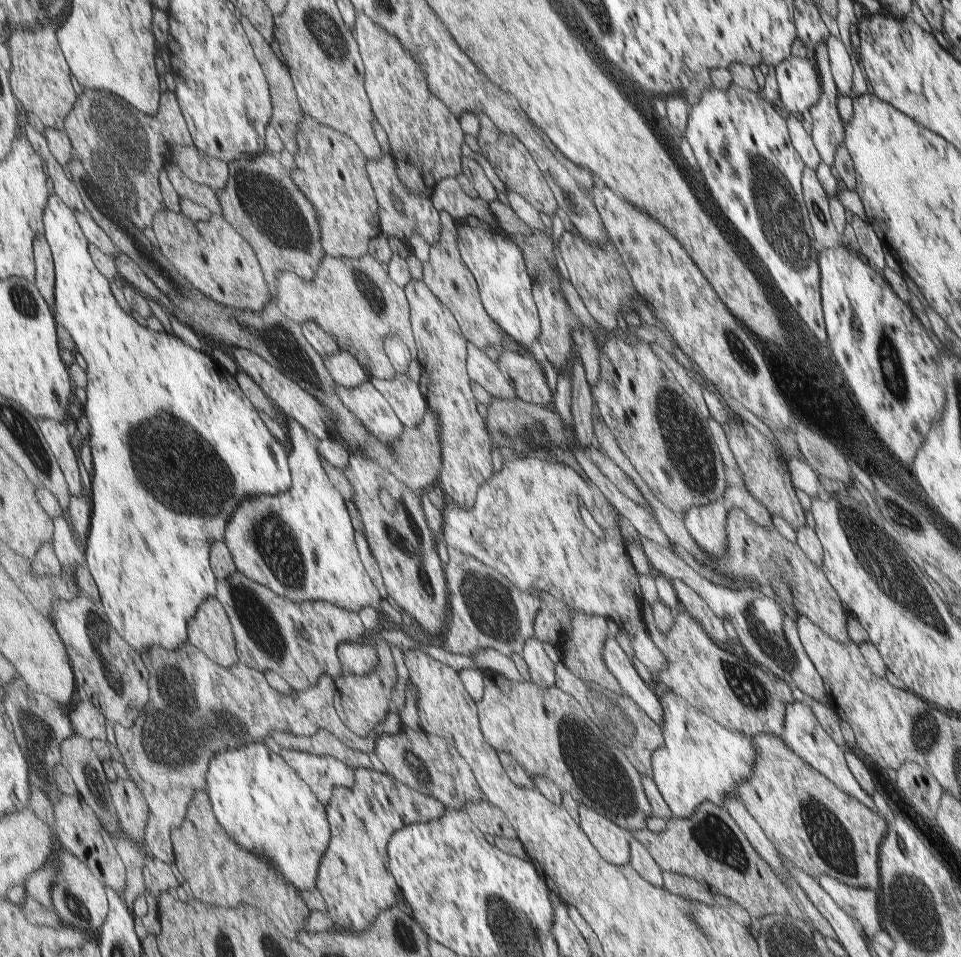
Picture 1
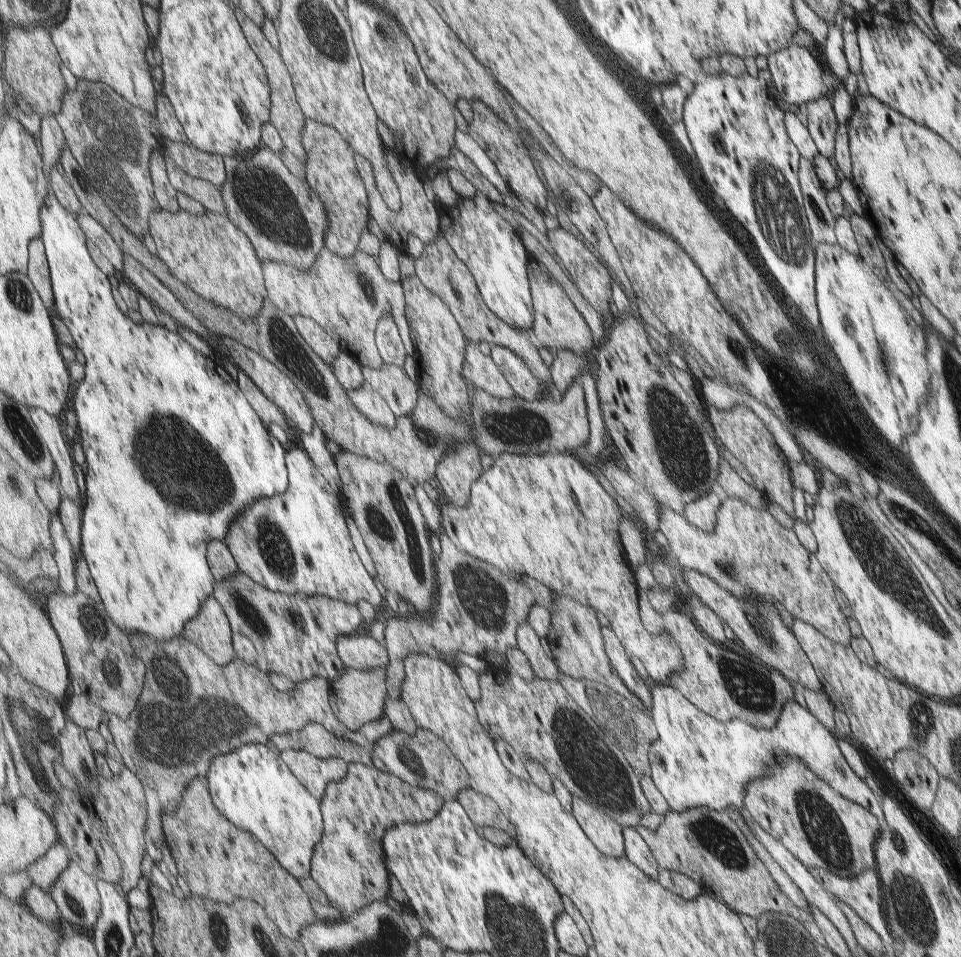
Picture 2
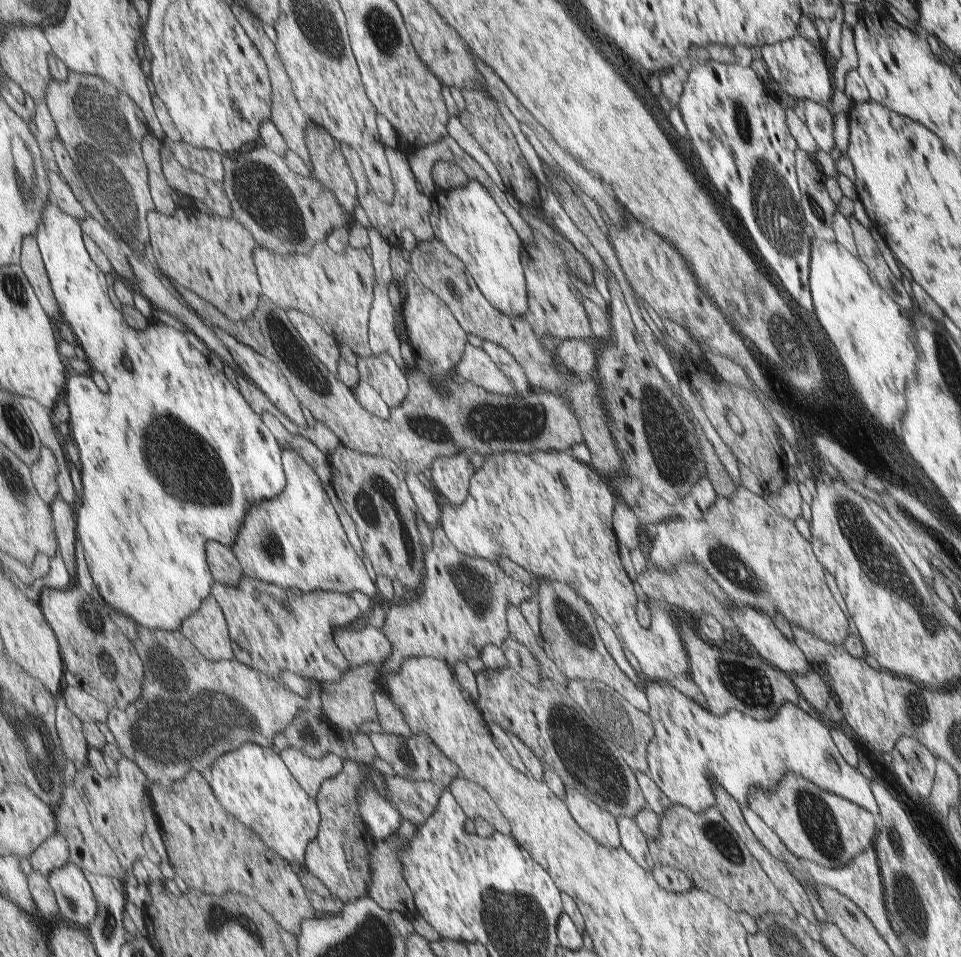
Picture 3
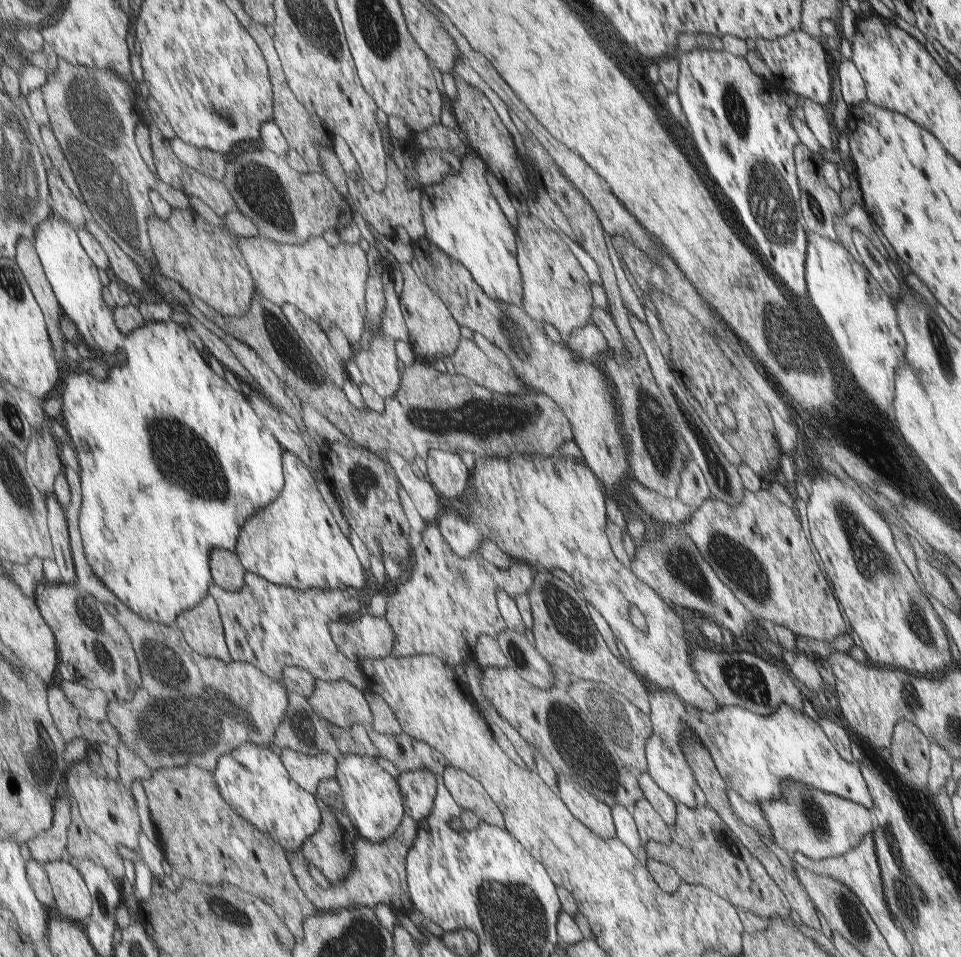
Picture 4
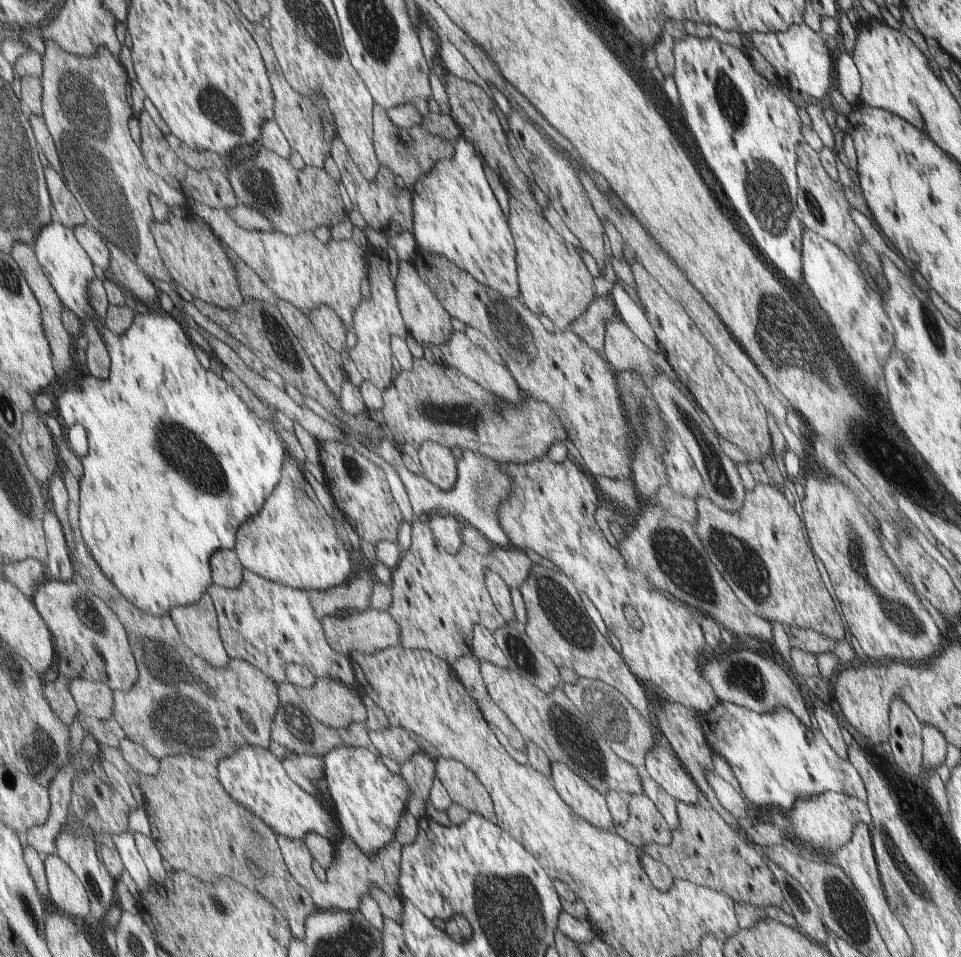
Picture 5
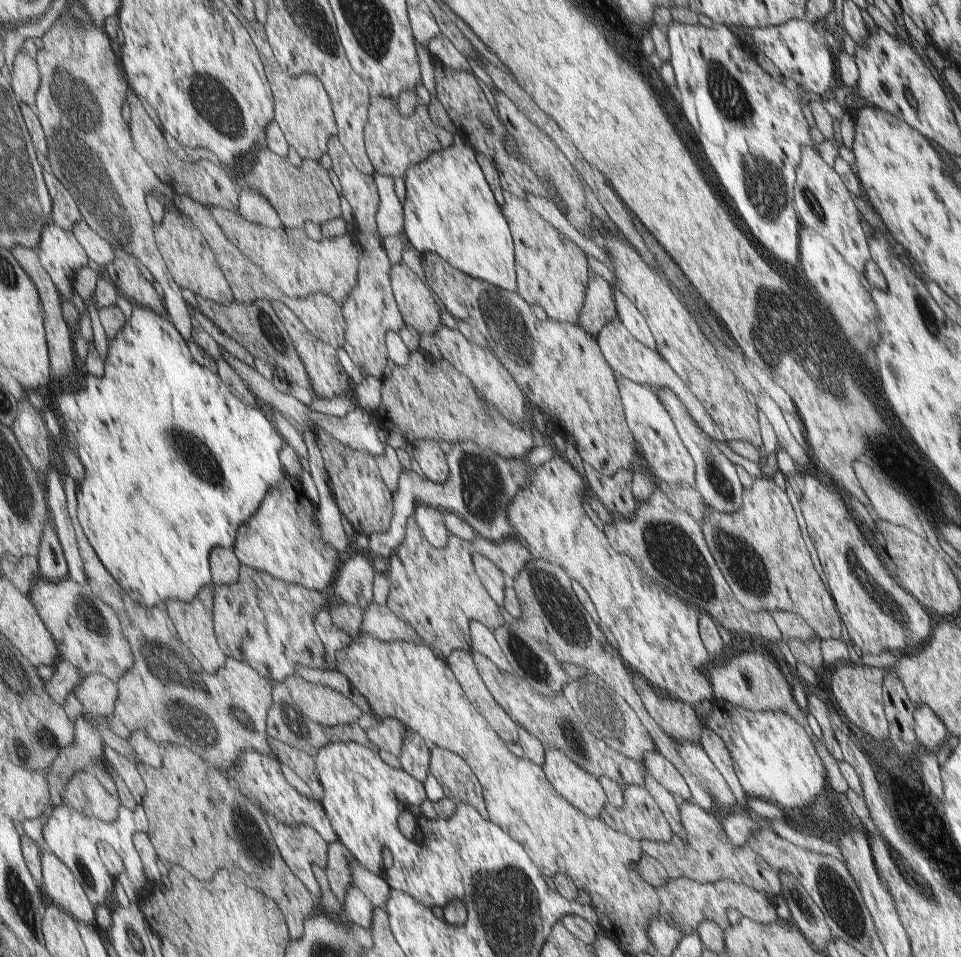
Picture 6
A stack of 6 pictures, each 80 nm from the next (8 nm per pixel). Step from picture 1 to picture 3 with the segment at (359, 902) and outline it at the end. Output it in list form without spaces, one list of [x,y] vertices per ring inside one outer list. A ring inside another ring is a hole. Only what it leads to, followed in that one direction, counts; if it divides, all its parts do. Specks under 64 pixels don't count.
[[[345,760],[343,772],[326,780],[317,798],[322,823],[317,838],[309,843],[306,866],[326,886],[329,894],[343,904],[370,896],[370,885],[374,876],[372,851],[375,838],[369,835],[358,801],[360,791],[366,788],[369,780],[368,765],[356,760]],[[383,775],[386,783],[386,796],[397,804],[403,820],[411,821],[416,827],[425,824],[438,809],[443,791],[433,781],[410,781],[397,775]]]

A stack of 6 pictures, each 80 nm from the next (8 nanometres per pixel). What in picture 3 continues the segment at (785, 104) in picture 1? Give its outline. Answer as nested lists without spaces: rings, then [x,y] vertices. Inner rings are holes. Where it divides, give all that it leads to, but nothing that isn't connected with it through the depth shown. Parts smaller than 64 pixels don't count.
[[[795,34],[783,42],[763,45],[760,51],[761,61],[765,64],[768,75],[773,78],[773,82],[779,86],[783,94],[791,96],[796,103],[809,99],[824,105],[827,104],[832,92],[829,85],[829,70],[825,66],[824,54],[819,45],[810,43]]]

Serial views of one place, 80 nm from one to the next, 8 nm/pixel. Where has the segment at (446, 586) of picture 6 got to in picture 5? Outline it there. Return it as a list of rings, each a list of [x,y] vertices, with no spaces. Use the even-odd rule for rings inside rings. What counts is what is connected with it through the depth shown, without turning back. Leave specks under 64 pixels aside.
[[[418,518],[411,523],[411,526],[411,548],[400,562],[398,569],[391,573],[393,604],[387,611],[400,626],[401,644],[406,649],[431,651],[452,665],[462,656],[473,653],[474,630],[477,625],[488,628],[492,633],[502,626],[508,626],[508,622],[499,612],[488,589],[486,572],[492,568],[495,573],[503,577],[510,588],[516,589],[521,588],[522,584],[529,578],[531,569],[535,564],[521,549],[504,549],[496,545],[493,545],[493,556],[482,556],[468,545],[453,555],[450,551],[440,549],[440,541],[427,522],[427,518]]]

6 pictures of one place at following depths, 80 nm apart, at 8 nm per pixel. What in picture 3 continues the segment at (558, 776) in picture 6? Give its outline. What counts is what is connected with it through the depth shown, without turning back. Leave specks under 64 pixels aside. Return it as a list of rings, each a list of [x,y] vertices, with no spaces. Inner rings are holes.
[[[568,787],[566,791],[565,802],[581,830],[598,845],[608,849],[619,847],[620,840],[614,816],[585,798],[575,788]]]

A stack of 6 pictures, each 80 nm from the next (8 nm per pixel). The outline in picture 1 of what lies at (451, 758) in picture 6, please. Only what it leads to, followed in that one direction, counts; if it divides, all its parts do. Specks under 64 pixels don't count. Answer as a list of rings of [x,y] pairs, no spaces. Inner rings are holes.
[[[483,800],[479,804],[468,803],[466,808],[472,816],[473,822],[485,834],[493,837],[518,838],[518,832],[505,812],[489,800]]]

